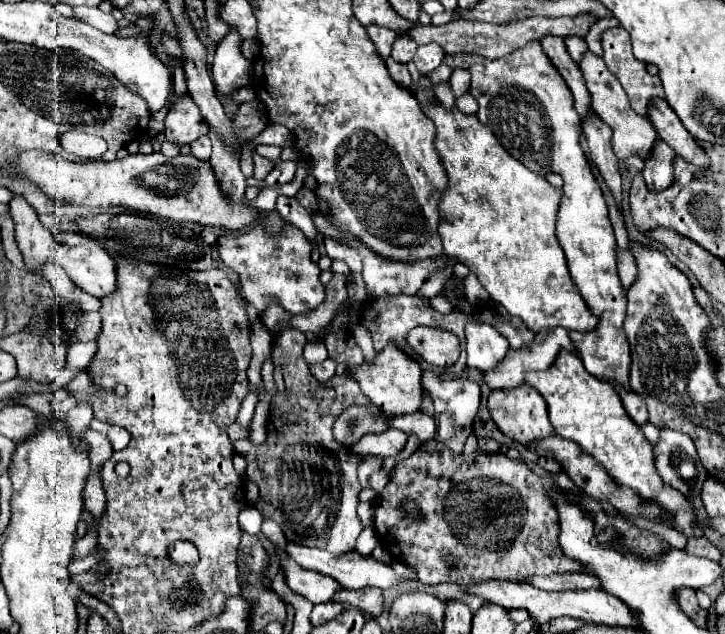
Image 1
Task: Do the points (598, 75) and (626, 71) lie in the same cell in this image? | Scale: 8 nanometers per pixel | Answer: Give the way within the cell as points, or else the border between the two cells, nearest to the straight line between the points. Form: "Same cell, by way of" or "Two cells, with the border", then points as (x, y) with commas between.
Two cells, with the border (602, 57), (607, 69), (613, 75), (616, 75), (616, 78), (621, 82), (633, 111), (649, 118)

